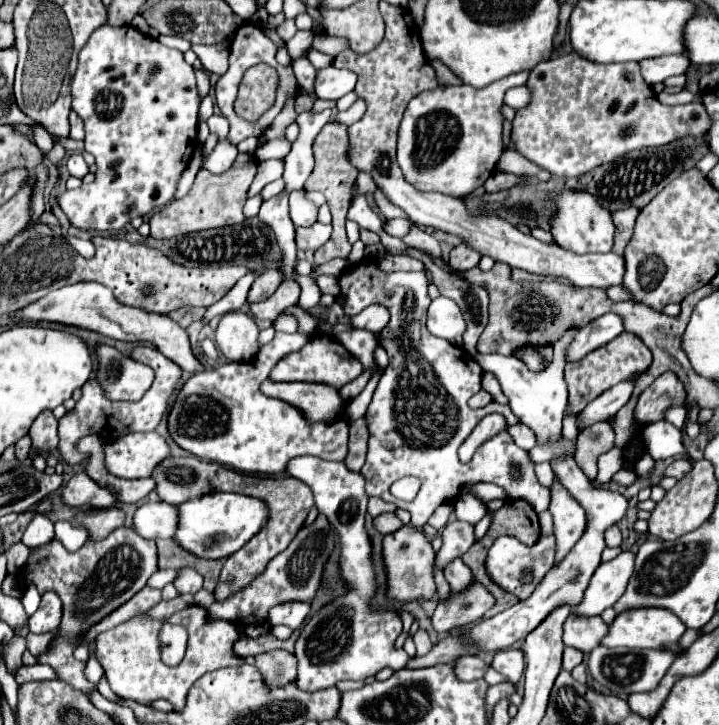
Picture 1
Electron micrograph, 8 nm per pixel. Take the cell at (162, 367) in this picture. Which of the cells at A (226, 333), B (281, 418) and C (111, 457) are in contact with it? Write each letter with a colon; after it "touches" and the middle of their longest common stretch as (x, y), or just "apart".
A: apart
B: touches (172, 400)
C: touches (129, 433)

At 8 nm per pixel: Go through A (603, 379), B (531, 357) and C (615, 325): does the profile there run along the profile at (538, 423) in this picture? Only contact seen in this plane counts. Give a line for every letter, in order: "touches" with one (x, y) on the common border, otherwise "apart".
A: touches (566, 387)
B: touches (527, 365)
C: touches (567, 345)

